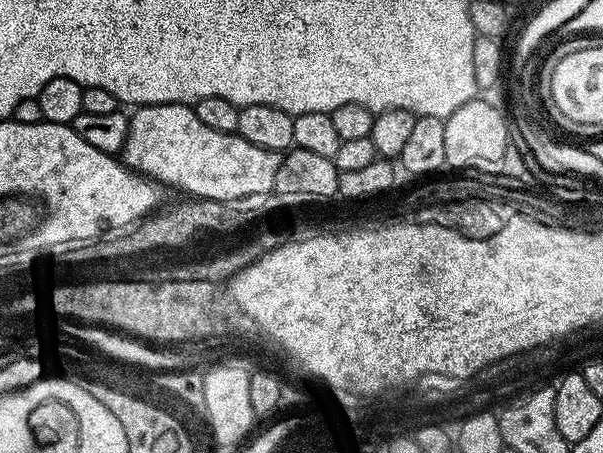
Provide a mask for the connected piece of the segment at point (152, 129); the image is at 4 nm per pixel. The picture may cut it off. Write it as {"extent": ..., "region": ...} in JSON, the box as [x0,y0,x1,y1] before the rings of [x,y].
{"extent":[122,104,282,203],"region":[[[150,104],[138,106],[131,111],[128,119],[128,139],[122,151],[122,161],[137,174],[151,178],[161,187],[173,186],[181,190],[182,195],[193,199],[209,198],[214,201],[232,203],[240,194],[265,191],[271,195],[274,191],[274,176],[278,176],[278,168],[282,154],[278,150],[263,150],[258,144],[250,144],[241,134],[214,132],[207,124],[198,120],[192,106],[182,104]]]}

